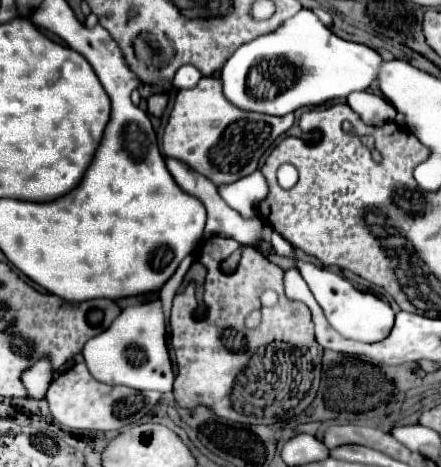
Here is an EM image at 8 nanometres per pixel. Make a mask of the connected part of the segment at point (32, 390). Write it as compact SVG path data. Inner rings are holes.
M42 356L38 362L34 362L30 368L26 368L20 376L22 384L26 386L28 398L32 400L44 400L46 390L50 388L54 380L54 368L48 356Z

